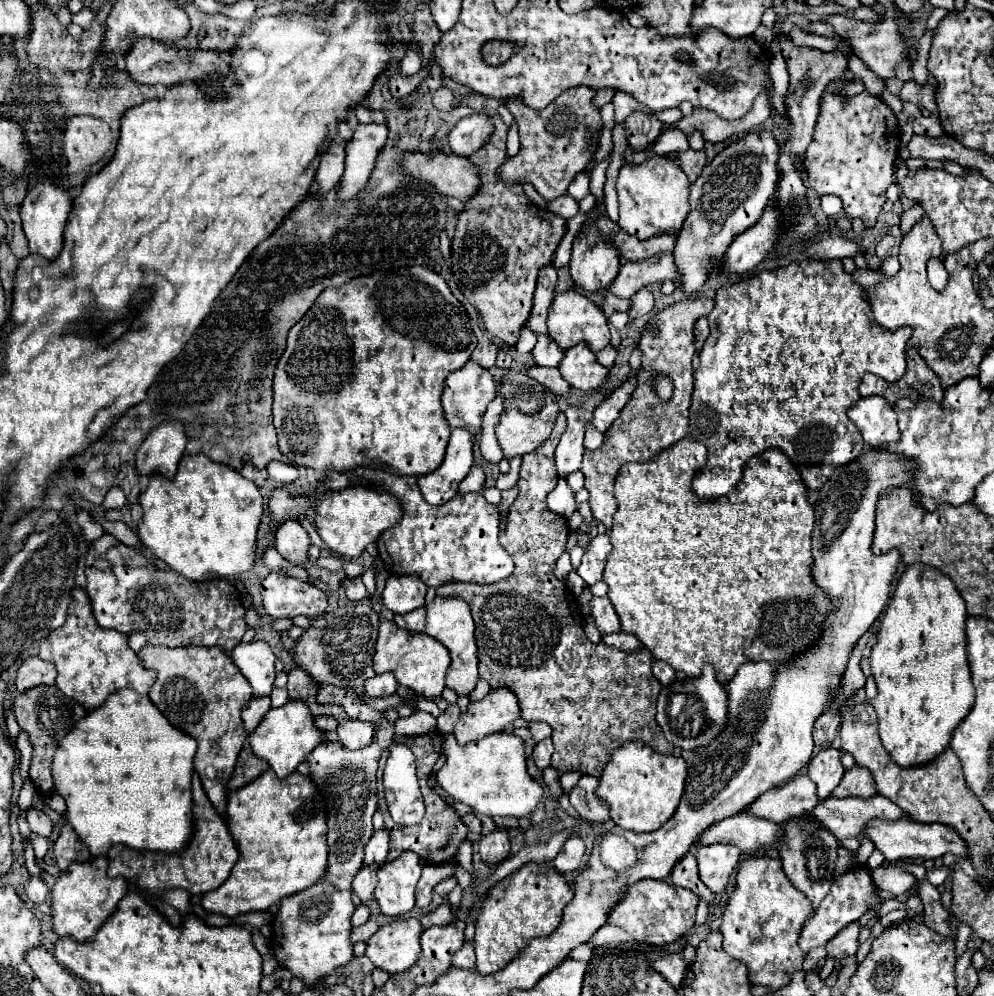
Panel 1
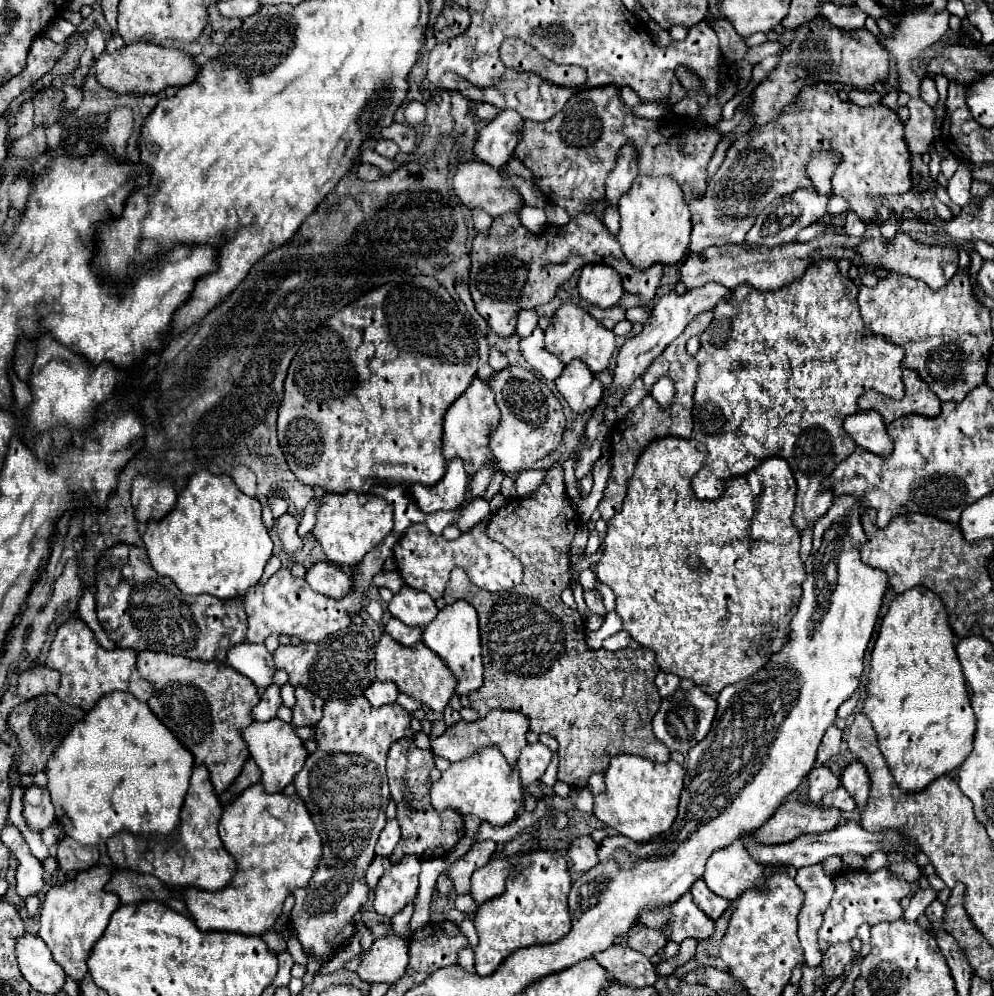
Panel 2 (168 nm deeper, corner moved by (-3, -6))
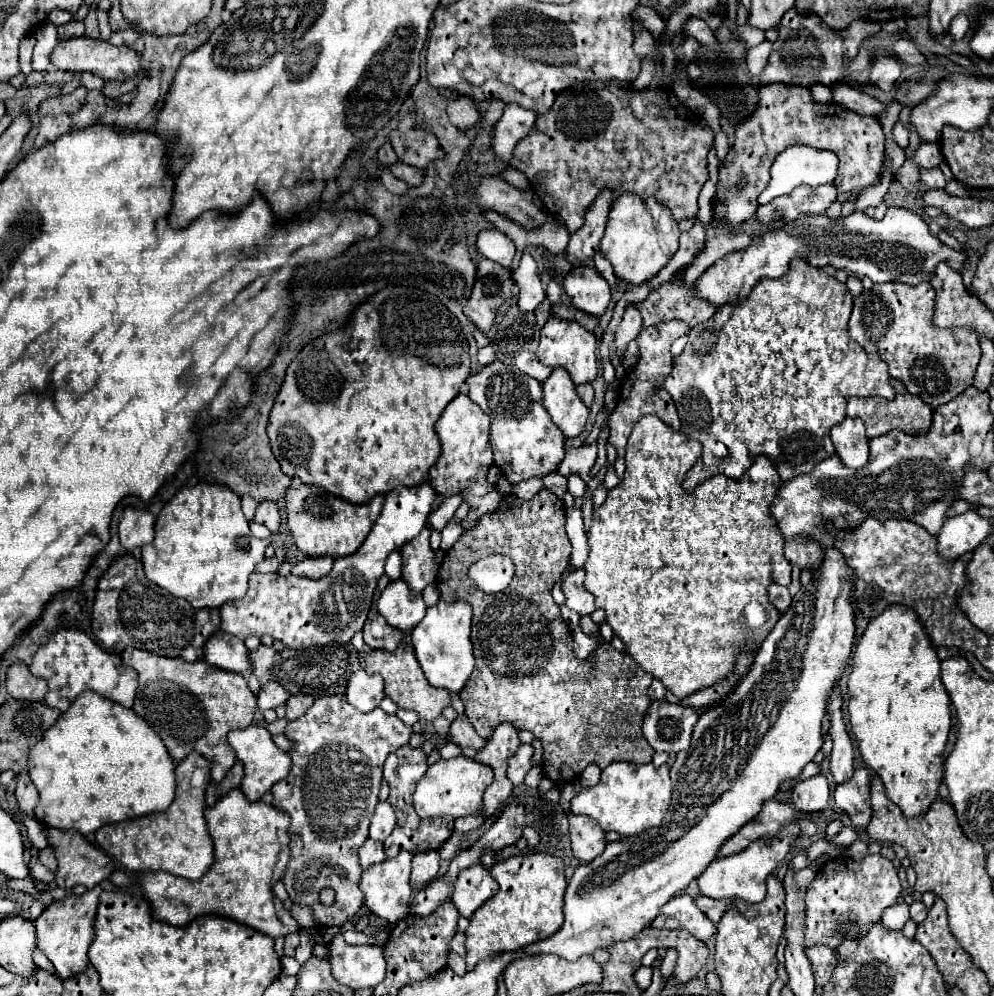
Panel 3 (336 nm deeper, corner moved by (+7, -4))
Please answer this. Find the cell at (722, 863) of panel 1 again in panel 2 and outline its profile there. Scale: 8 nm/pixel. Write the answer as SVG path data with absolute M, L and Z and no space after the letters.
M739 840L711 854L703 880L717 896L735 900L745 890L765 890L765 866L757 862Z

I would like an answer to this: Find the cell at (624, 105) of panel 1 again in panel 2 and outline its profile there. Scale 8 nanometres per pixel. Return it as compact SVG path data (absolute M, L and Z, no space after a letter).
M606 208L603 214L603 224L607 226L607 230L615 236L619 230L619 211L617 208Z

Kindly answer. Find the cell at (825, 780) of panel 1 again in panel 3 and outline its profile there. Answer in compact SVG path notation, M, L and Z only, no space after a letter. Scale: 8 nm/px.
M823 774L801 780L793 786L793 804L801 812L825 810L829 802L829 786Z

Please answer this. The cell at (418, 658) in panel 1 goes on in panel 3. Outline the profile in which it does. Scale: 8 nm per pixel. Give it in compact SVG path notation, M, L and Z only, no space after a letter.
M403 640L395 652L387 650L371 650L365 656L365 672L377 672L385 680L385 696L391 698L399 708L409 708L419 714L421 720L433 722L437 716L441 716L443 708L449 706L449 692L435 688L427 682L417 658L415 650L409 640Z

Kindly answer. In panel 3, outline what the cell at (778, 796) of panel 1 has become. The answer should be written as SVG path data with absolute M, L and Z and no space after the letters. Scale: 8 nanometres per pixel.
M863 766L855 770L853 780L839 784L833 792L835 804L853 820L853 826L857 828L865 828L871 816L867 782L869 782L869 770Z

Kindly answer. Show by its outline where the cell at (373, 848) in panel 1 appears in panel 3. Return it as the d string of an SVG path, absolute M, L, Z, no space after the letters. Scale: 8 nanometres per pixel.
M379 802L377 808L375 808L371 826L369 826L369 838L377 840L377 842L383 842L391 834L393 826L395 826L395 812L393 812L391 804L389 802Z

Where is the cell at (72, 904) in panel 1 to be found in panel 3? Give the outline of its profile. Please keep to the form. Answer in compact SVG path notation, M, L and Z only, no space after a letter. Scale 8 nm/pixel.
M97 886L93 890L83 892L81 896L67 894L65 898L53 900L49 906L45 906L41 916L35 920L39 950L51 960L61 980L75 976L77 972L83 972L89 964L87 950L91 946L91 940L95 938L95 918L101 892L101 886Z

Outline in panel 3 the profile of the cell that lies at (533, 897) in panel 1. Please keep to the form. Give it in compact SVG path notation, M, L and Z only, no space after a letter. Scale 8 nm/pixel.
M547 852L517 854L493 864L491 876L497 880L499 892L489 898L481 908L477 908L469 918L469 928L465 932L467 970L471 970L479 960L487 956L507 950L519 950L527 944L553 936L561 928L563 894L567 888L563 868L563 860Z

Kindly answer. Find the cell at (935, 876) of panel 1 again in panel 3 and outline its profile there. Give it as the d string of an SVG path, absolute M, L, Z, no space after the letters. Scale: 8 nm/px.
M897 902L895 906L887 908L881 916L881 920L889 926L889 928L903 928L903 924L909 920L909 904L905 902Z

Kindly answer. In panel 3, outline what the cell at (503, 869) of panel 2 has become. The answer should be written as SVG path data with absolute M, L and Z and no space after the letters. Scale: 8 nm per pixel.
M475 864L459 874L451 900L459 914L469 918L485 900L495 896L497 890L499 884L491 878L489 870L485 870L481 864Z

